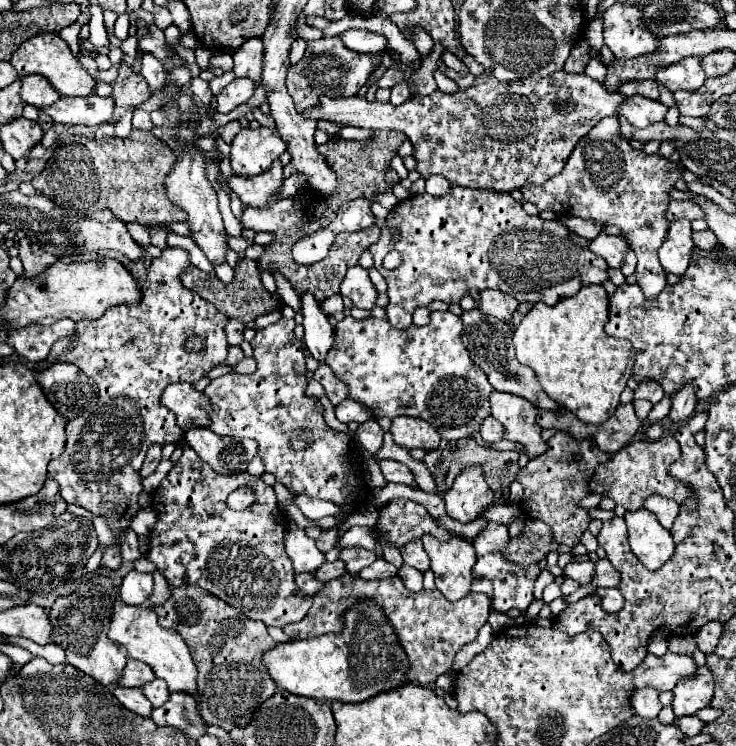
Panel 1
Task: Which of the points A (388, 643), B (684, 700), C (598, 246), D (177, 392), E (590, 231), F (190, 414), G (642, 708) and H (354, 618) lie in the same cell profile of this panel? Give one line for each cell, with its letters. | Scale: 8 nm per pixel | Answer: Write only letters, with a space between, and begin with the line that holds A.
A H
B
C
D F
E
G

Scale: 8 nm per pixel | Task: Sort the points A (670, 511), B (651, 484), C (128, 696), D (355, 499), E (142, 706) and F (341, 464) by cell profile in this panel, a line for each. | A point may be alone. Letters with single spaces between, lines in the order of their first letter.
A
B
C E
D F

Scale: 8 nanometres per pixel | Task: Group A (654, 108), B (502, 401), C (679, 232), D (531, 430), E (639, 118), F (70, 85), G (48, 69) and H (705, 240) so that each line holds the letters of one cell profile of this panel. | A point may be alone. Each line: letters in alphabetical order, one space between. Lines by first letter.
A E
B D
C
F G
H

